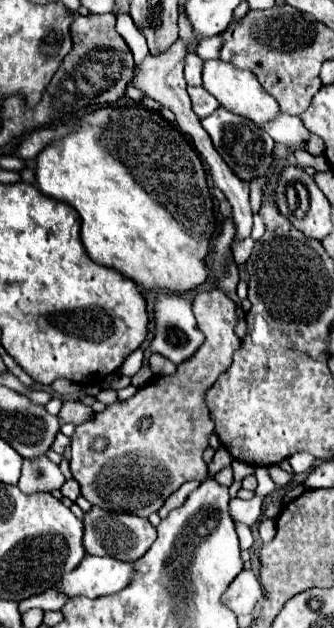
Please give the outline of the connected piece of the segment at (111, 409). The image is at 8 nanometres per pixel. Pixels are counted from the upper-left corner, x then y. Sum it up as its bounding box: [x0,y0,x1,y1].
[70,290,240,518]

